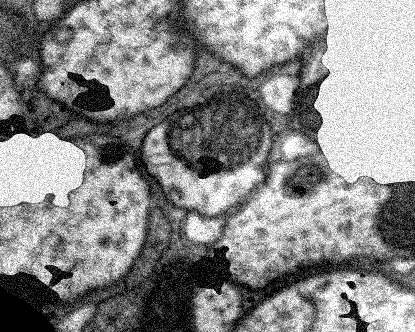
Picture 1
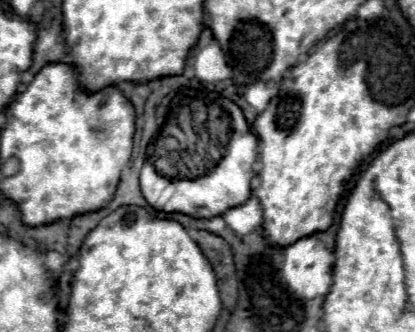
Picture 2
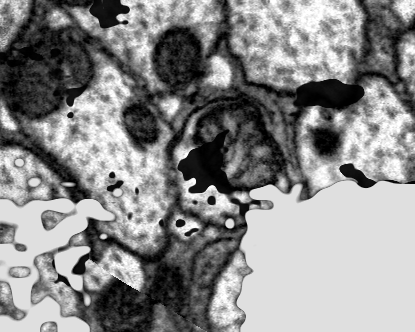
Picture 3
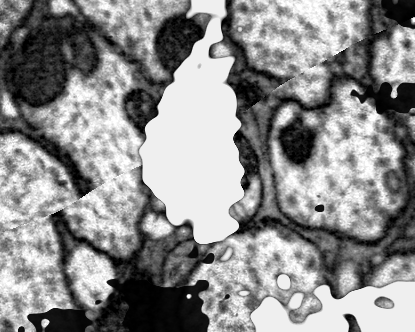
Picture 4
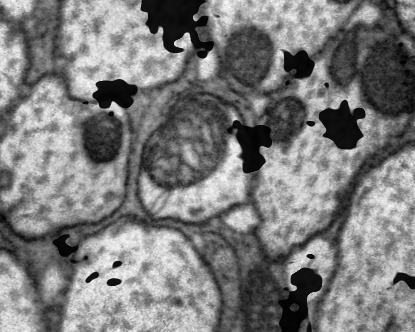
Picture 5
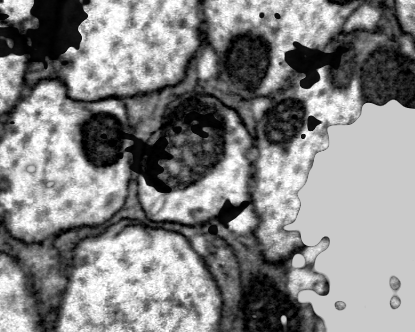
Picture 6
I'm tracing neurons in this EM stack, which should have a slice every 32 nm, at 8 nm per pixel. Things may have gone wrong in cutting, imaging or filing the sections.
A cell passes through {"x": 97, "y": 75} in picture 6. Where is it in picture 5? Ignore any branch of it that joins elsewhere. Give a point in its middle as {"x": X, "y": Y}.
{"x": 128, "y": 28}

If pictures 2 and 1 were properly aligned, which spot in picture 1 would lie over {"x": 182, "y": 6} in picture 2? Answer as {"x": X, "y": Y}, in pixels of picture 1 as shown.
{"x": 295, "y": 29}

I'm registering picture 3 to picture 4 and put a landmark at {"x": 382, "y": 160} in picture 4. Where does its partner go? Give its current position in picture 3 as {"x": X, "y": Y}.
{"x": 410, "y": 161}

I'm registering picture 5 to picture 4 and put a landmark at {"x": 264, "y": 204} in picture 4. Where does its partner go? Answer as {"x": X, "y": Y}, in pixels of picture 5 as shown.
{"x": 135, "y": 197}

